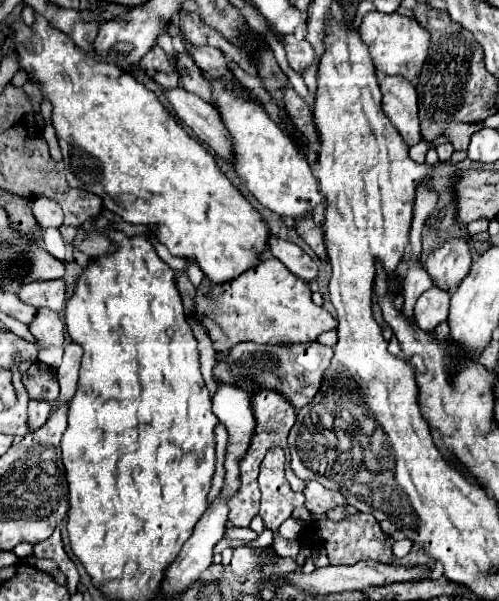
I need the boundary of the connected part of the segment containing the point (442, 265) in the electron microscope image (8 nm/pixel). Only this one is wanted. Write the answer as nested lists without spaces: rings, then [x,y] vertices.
[[[467,238],[447,240],[439,250],[425,258],[425,270],[441,290],[453,290],[469,274],[471,250]]]

